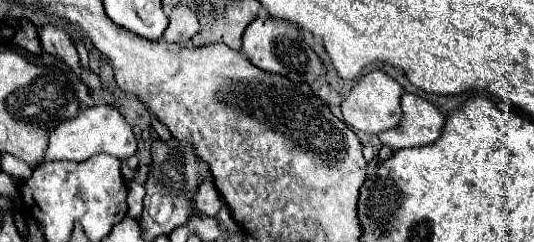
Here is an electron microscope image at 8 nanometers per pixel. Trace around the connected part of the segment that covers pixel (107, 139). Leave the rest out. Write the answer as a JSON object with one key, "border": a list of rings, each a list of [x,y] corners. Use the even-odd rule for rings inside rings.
{"border":[[[93,105],[77,113],[77,117],[63,121],[55,131],[47,135],[49,147],[45,151],[45,161],[87,161],[99,153],[109,153],[117,159],[127,159],[137,151],[135,135],[129,123],[119,115],[113,105]]]}

